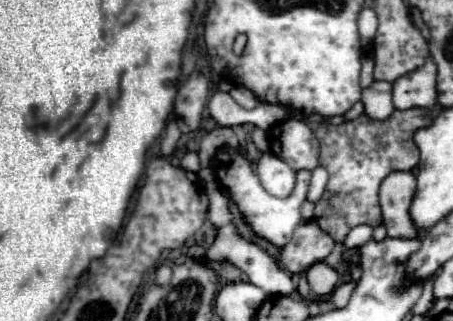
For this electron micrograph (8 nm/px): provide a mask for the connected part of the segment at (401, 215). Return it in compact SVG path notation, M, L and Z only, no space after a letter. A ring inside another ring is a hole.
M390 173L380 185L380 207L388 237L416 239L418 227L410 215L410 205L416 195L414 173Z

